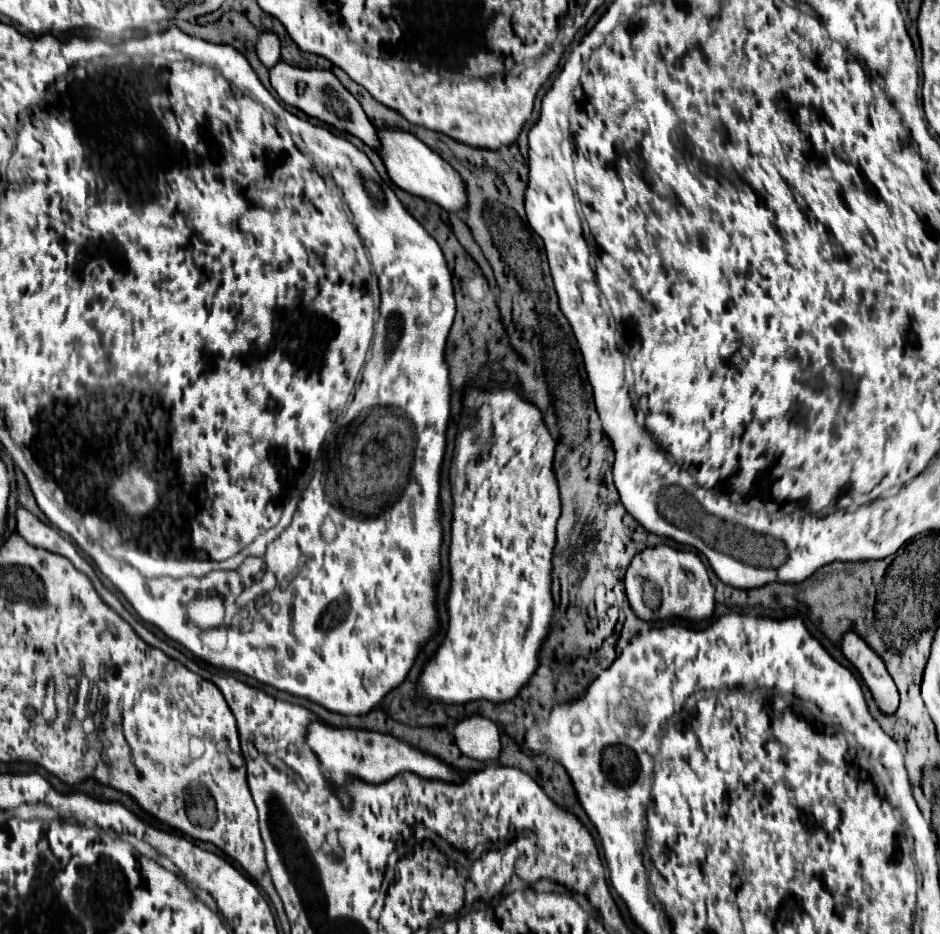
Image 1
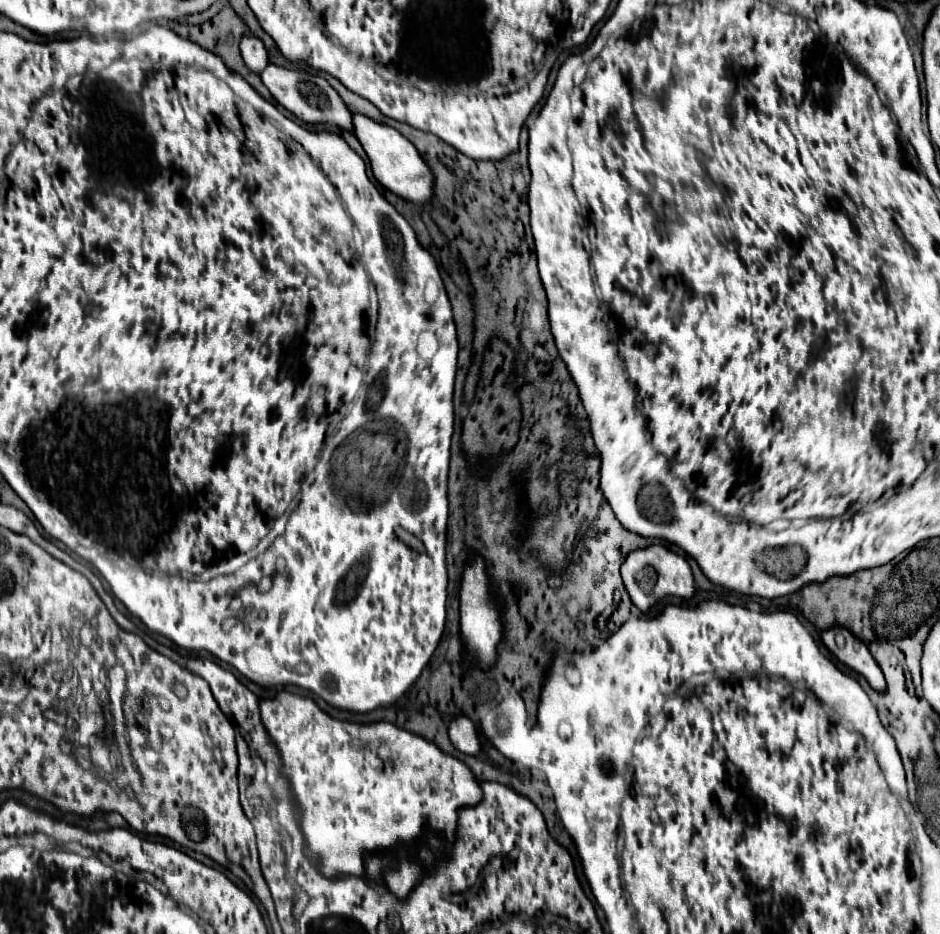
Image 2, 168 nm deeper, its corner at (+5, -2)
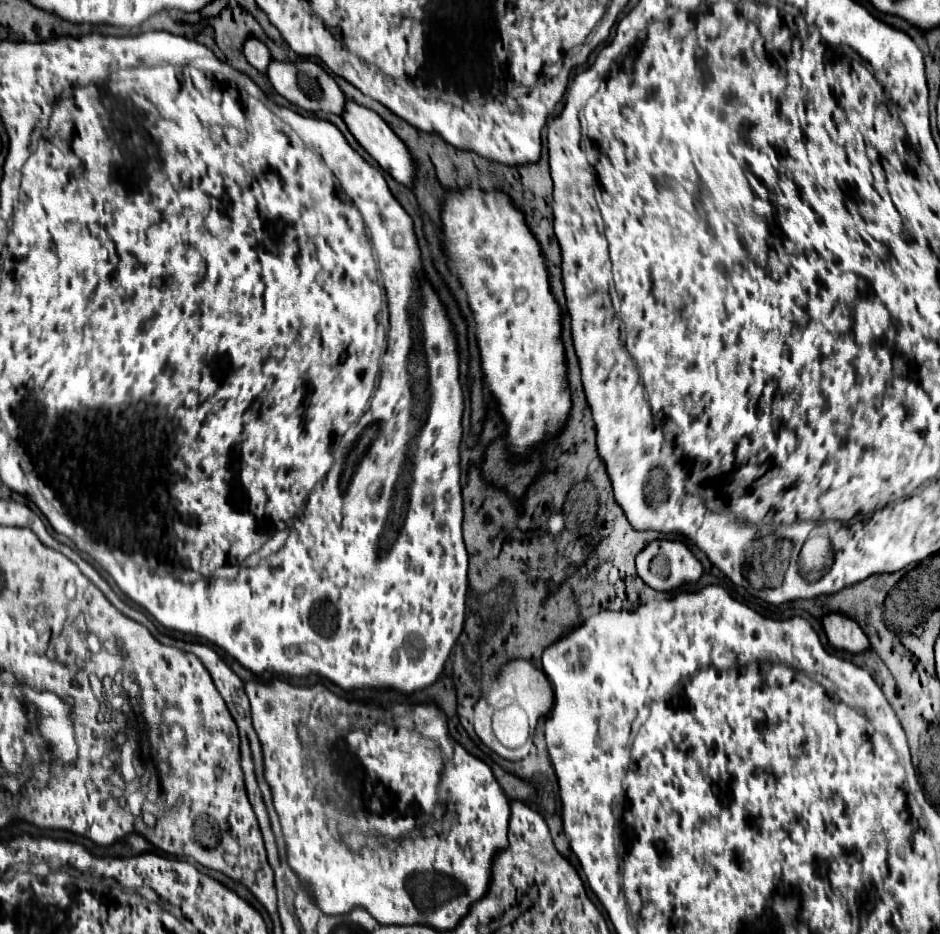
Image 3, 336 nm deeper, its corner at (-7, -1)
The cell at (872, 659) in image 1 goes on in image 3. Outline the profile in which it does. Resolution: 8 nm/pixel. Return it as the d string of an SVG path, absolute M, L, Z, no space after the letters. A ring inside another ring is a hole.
M827 614L823 618L823 628L829 638L829 644L851 652L851 654L863 654L871 648L869 638L863 634L859 624L843 614Z

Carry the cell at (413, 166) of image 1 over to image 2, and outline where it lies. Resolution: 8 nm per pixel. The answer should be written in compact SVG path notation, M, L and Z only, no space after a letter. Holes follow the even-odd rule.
M353 115L353 133L359 139L359 143L363 145L371 169L373 169L373 177L389 191L393 191L395 195L413 201L413 203L425 203L431 199L433 193L433 175L427 167L427 163L421 159L421 155L417 153L417 149L413 147L413 143L409 139L405 139L399 131L395 131L393 127L381 125L365 115Z

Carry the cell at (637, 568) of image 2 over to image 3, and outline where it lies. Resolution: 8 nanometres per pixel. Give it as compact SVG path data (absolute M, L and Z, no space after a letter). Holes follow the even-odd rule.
M655 540L637 556L637 574L653 590L673 590L701 578L701 564L681 542Z

